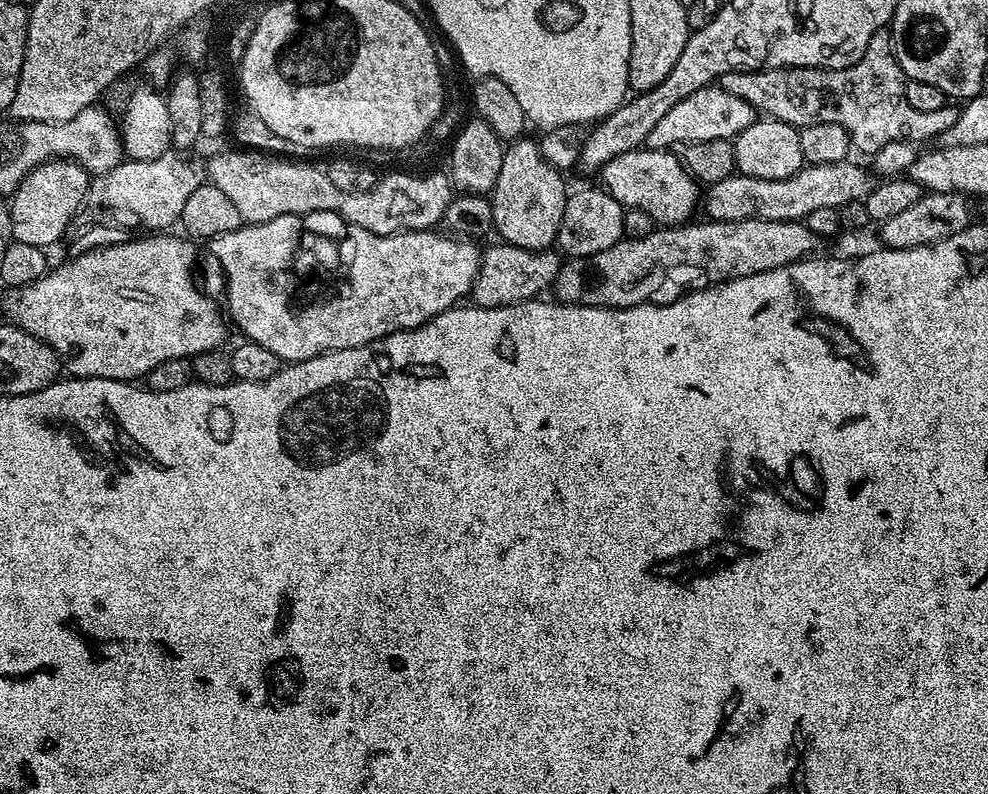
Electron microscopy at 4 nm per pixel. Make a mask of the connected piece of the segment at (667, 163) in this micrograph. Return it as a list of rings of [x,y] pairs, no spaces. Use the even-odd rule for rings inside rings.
[[[639,146],[631,152],[618,154],[617,157],[610,158],[598,172],[599,183],[604,191],[609,192],[619,204],[623,204],[625,209],[637,208],[646,214],[660,226],[675,226],[677,224],[687,224],[693,219],[692,211],[698,208],[698,201],[702,192],[698,187],[695,176],[691,176],[680,162],[680,157],[675,151],[662,148],[650,148]]]

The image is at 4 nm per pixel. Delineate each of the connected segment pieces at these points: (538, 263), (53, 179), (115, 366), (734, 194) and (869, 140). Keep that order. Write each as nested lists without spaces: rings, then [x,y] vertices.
[[[496,242],[493,248],[484,248],[480,257],[480,269],[476,271],[476,281],[472,283],[470,300],[478,308],[501,308],[511,304],[521,304],[523,300],[537,299],[541,294],[553,287],[556,283],[556,275],[560,269],[562,260],[555,251],[531,252],[525,248],[519,248],[513,244]]]
[[[48,160],[39,164],[26,178],[17,186],[15,192],[10,196],[10,207],[12,210],[12,239],[18,242],[26,242],[29,246],[38,246],[45,250],[51,249],[51,244],[56,244],[64,236],[64,231],[72,224],[76,212],[81,211],[82,205],[88,195],[90,173],[82,165],[74,160]]]
[[[146,234],[142,240],[136,240],[136,238],[129,238],[124,244],[115,244],[114,246],[106,246],[105,248],[96,248],[92,252],[81,252],[79,254],[73,255],[73,260],[68,260],[65,264],[60,264],[53,267],[51,270],[45,272],[44,277],[41,280],[36,281],[34,284],[27,284],[25,288],[19,289],[15,293],[16,301],[12,304],[12,316],[11,319],[15,321],[19,327],[24,328],[26,331],[34,334],[35,336],[39,337],[40,340],[46,341],[47,344],[50,345],[52,349],[57,352],[60,356],[61,361],[66,365],[67,371],[68,368],[73,377],[79,378],[82,376],[93,376],[94,378],[110,378],[111,380],[126,380],[129,382],[136,382],[139,381],[141,378],[147,377],[147,374],[150,370],[154,370],[154,366],[162,366],[162,362],[170,362],[170,358],[191,358],[197,356],[198,354],[202,354],[206,350],[214,350],[215,348],[220,348],[223,345],[224,340],[224,320],[225,317],[222,315],[220,317],[220,312],[216,309],[216,304],[212,300],[207,300],[206,297],[203,296],[202,293],[196,289],[196,280],[192,277],[192,267],[196,264],[196,248],[191,239],[185,238],[183,235],[180,236],[168,236],[172,234]]]
[[[855,159],[808,164],[790,178],[767,180],[733,174],[711,185],[703,193],[702,208],[714,220],[798,220],[803,221],[822,206],[843,209],[844,204],[867,200],[874,187],[874,176],[867,167],[859,168]]]
[[[888,28],[877,30],[874,38],[870,38],[870,46],[866,46],[862,58],[849,68],[767,68],[765,72],[726,72],[718,80],[719,87],[734,94],[736,98],[742,98],[751,108],[756,109],[765,117],[792,124],[798,130],[808,128],[811,124],[842,126],[848,131],[851,147],[865,154],[882,150],[886,142],[935,141],[943,132],[950,130],[954,122],[958,122],[960,108],[956,106],[953,108],[945,106],[929,112],[914,110],[914,106],[906,102],[905,83],[906,77],[900,68],[892,45],[892,33]]]

